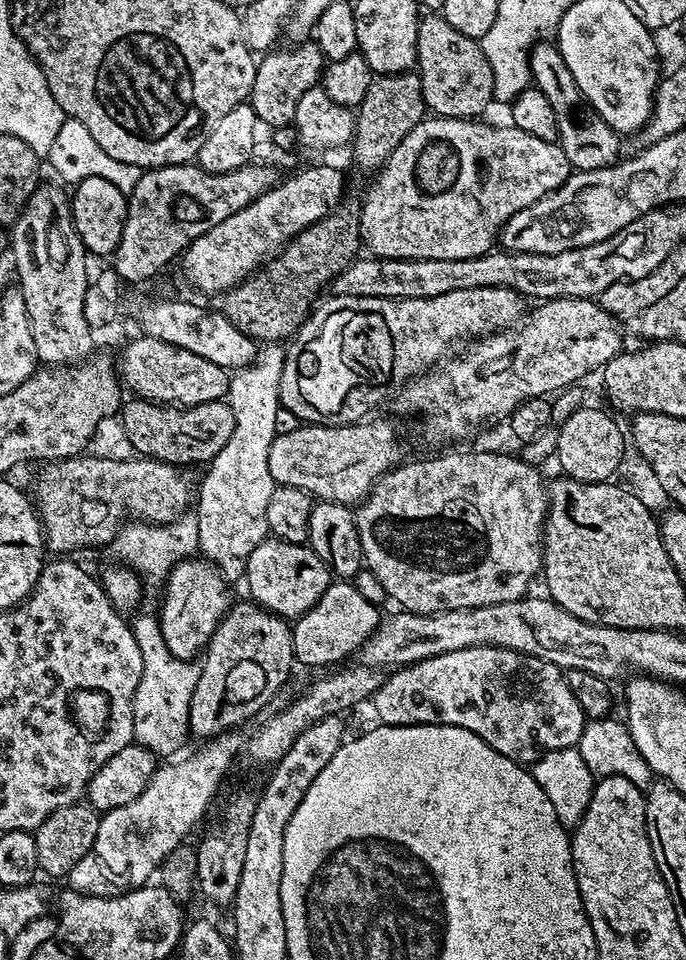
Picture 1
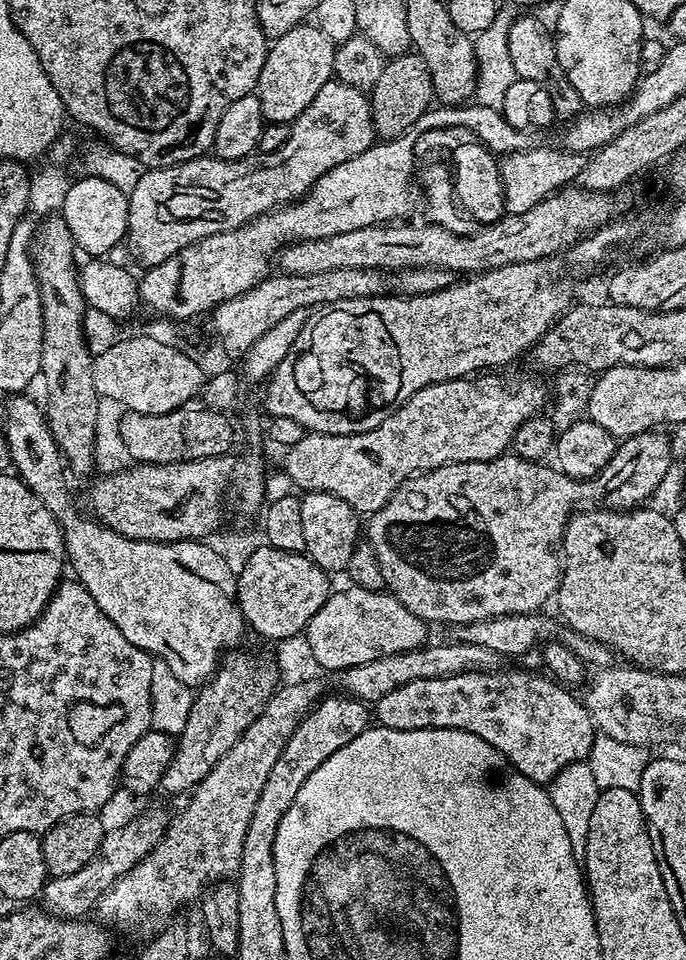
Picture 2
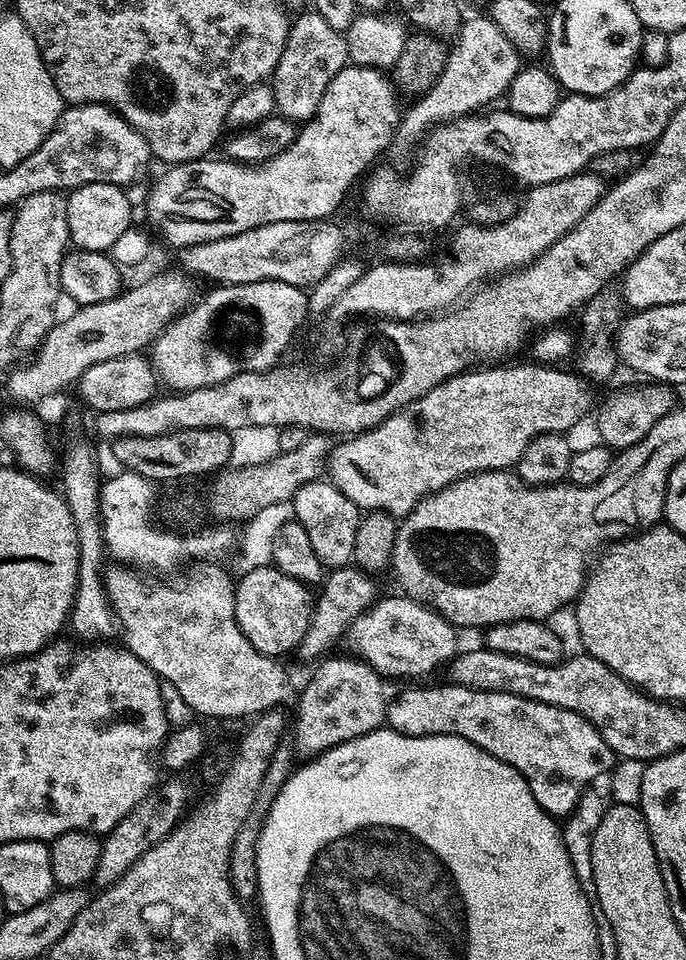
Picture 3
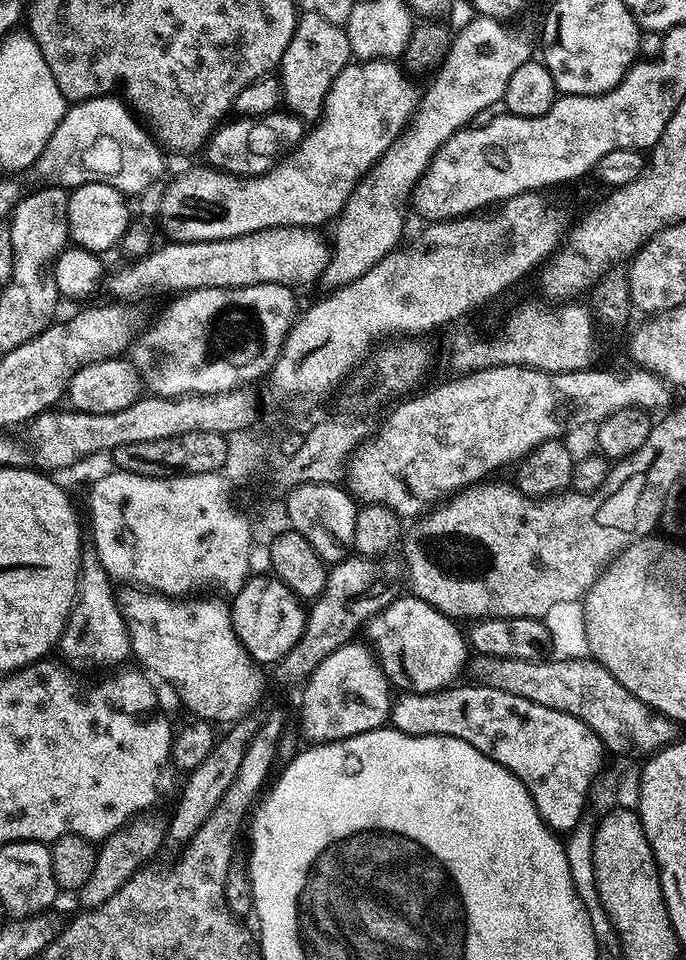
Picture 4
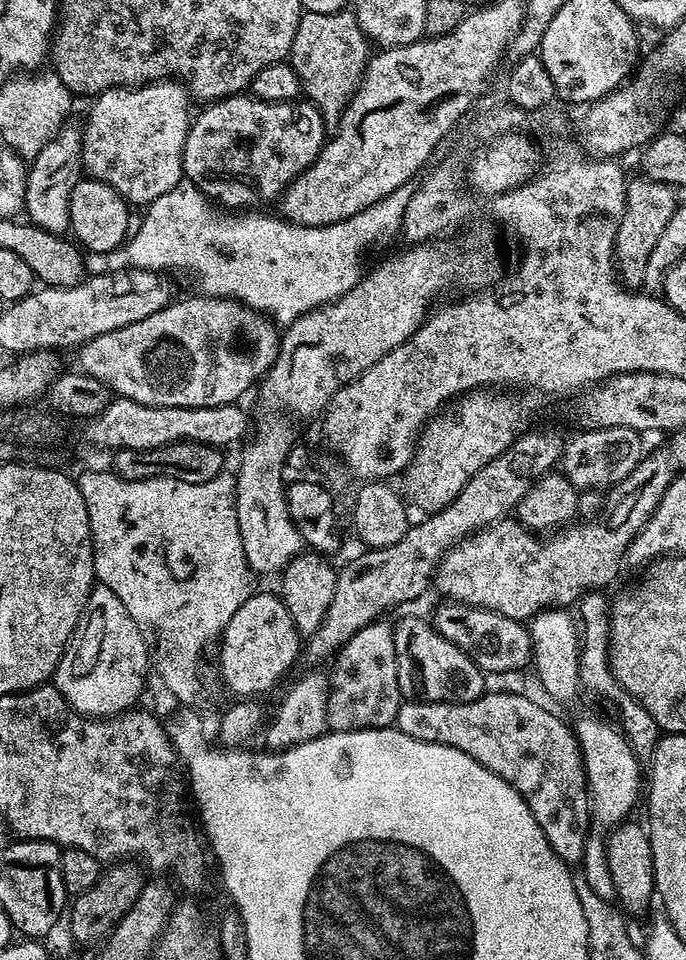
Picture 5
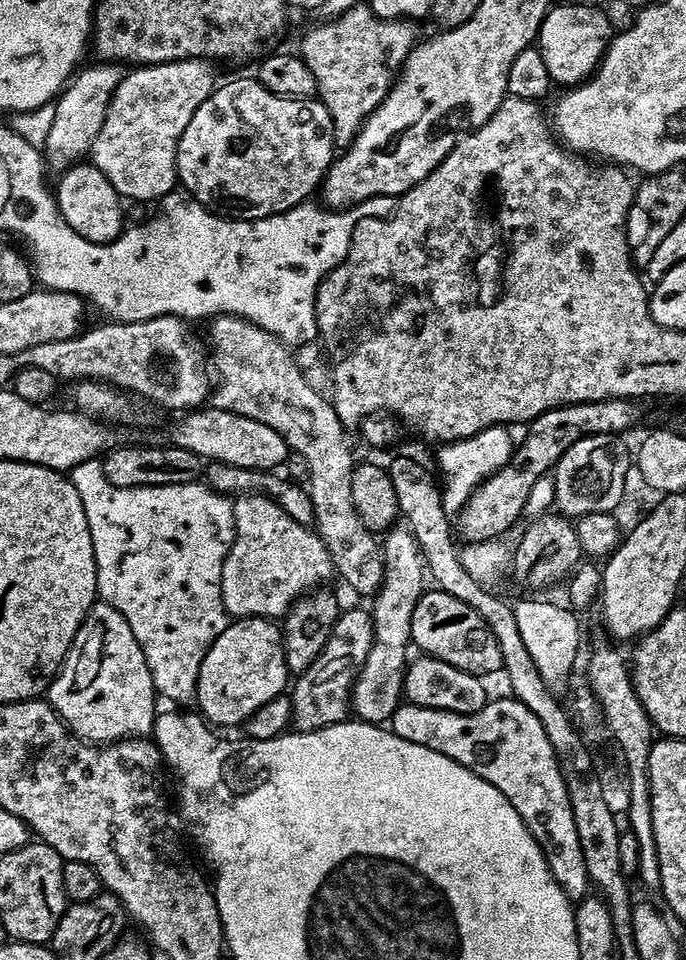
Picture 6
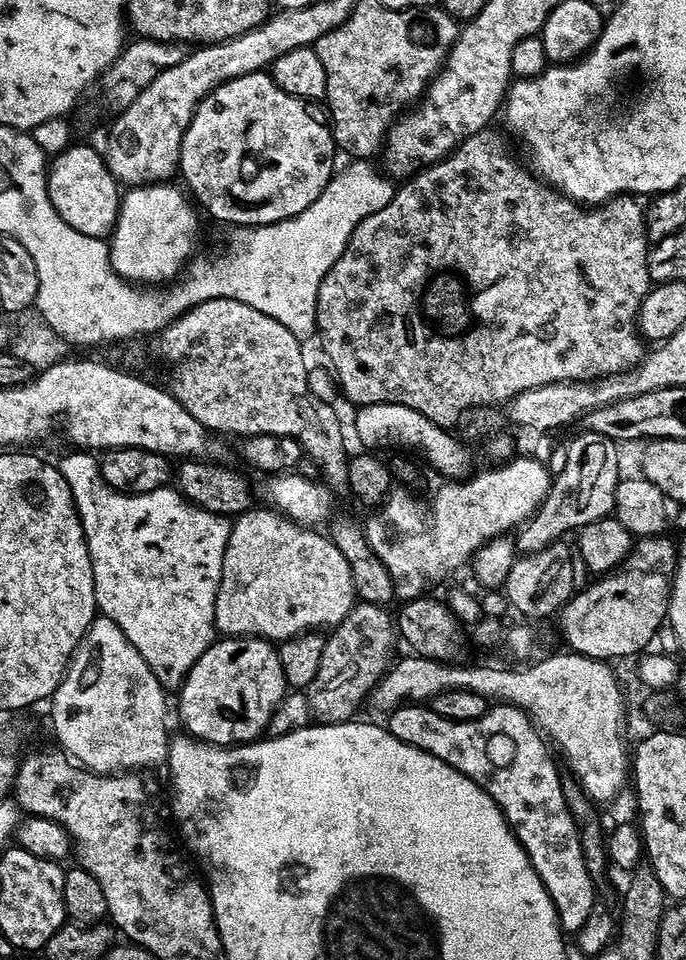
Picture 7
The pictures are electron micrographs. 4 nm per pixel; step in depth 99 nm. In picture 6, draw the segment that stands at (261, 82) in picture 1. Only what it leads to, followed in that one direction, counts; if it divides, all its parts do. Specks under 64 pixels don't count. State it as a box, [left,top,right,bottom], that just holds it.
[298,2,418,150]

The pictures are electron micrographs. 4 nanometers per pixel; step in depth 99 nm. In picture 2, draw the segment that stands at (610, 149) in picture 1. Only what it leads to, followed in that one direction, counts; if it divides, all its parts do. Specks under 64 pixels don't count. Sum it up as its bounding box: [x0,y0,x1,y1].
[507,14,582,122]

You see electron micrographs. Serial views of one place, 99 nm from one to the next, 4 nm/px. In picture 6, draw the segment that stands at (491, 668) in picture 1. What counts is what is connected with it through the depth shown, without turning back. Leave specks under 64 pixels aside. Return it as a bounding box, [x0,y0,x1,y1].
[390,698,589,902]

